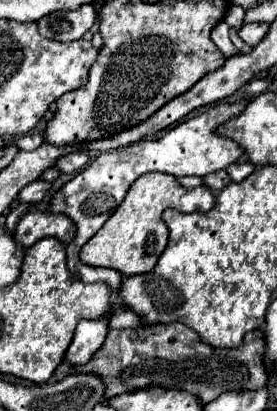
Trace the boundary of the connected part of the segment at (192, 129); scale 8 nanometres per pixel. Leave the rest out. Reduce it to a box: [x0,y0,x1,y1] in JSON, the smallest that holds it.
[52,99,248,293]

